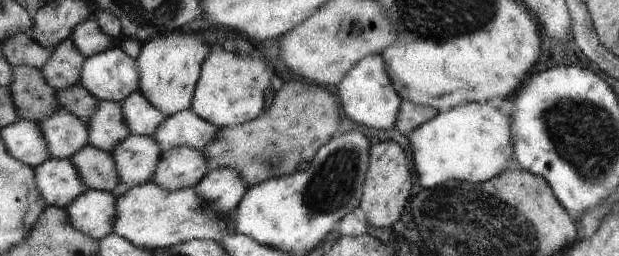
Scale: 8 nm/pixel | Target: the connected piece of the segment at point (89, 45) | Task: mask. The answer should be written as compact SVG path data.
M92 19L83 22L74 30L73 40L76 40L76 46L84 52L85 56L89 57L113 49L115 44L112 37L101 30L97 20Z

